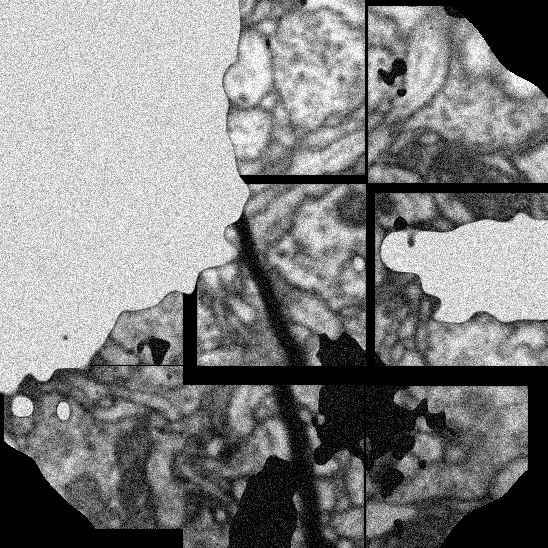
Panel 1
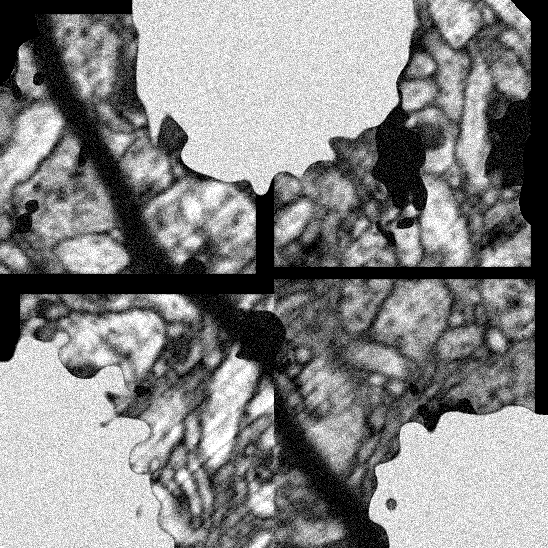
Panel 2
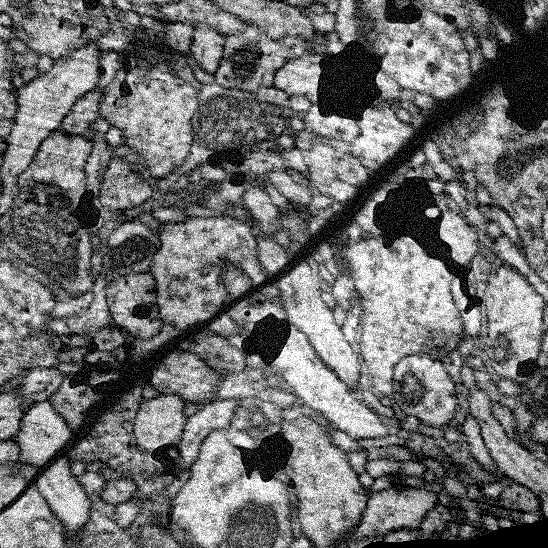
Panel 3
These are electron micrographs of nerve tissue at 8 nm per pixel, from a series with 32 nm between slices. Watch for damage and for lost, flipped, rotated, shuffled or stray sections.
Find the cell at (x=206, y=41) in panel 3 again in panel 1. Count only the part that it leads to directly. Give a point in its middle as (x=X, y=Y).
(x=426, y=447)

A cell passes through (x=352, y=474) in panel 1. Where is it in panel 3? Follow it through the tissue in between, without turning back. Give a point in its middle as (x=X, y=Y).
(x=250, y=59)

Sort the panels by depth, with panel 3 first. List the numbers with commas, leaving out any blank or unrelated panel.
3, 2, 1

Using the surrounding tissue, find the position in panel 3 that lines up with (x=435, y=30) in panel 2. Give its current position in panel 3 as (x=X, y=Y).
(x=156, y=6)

